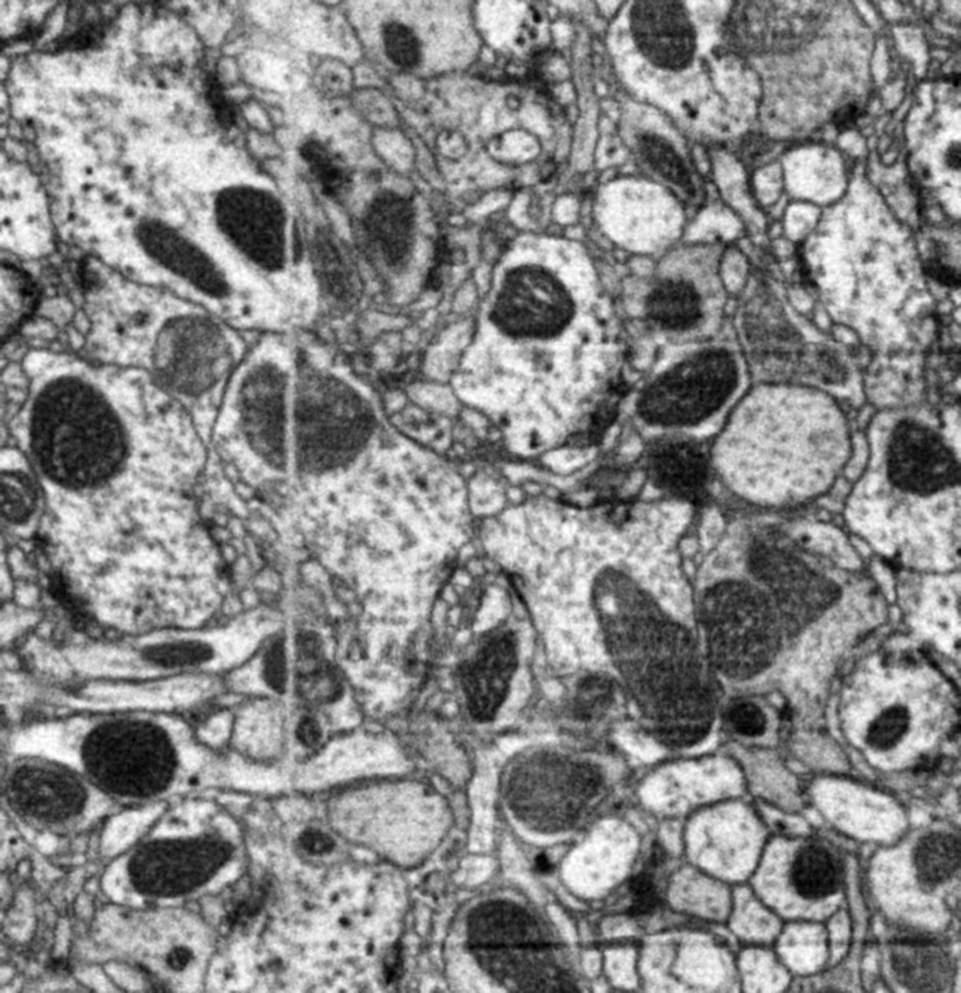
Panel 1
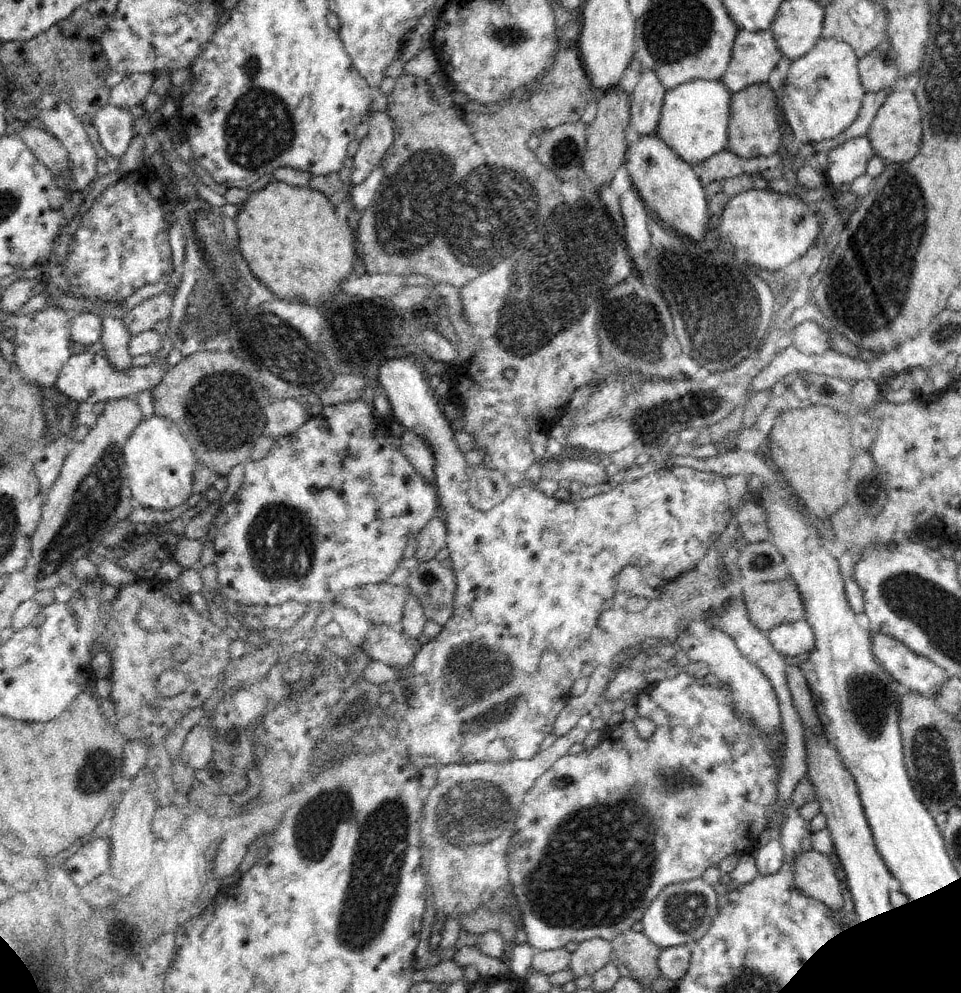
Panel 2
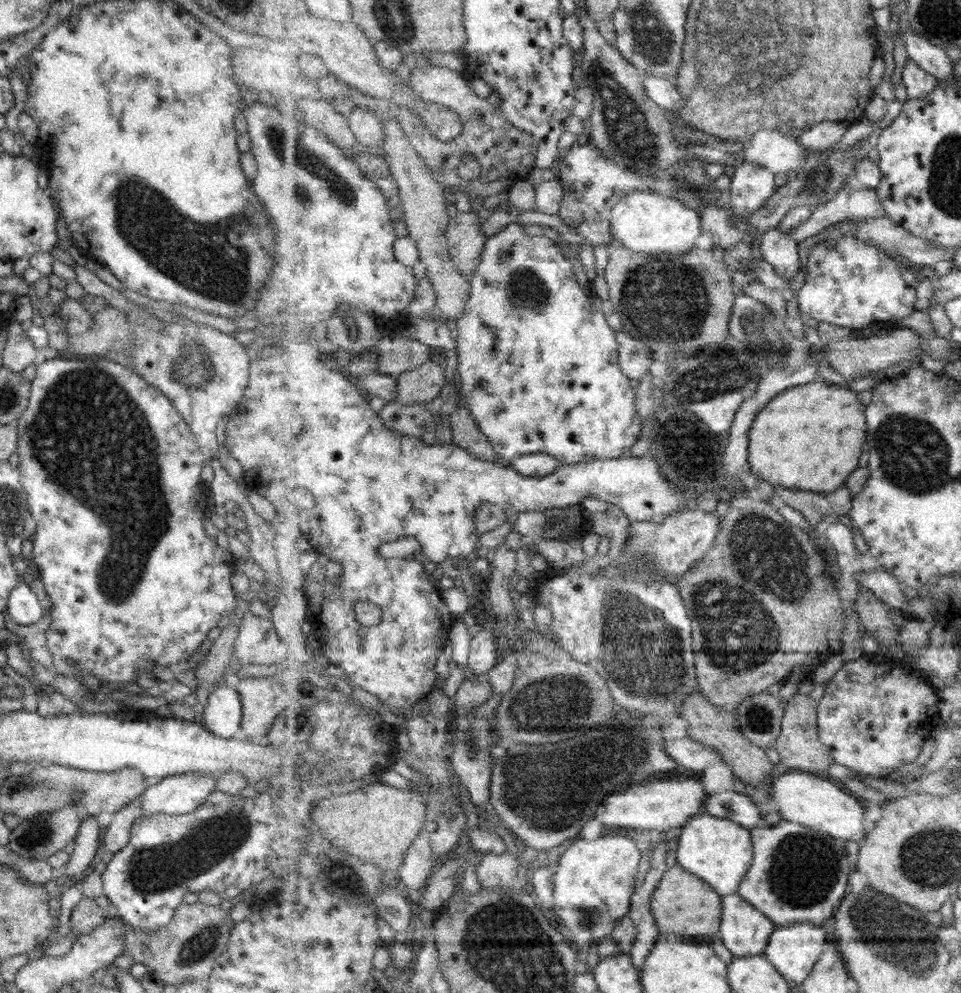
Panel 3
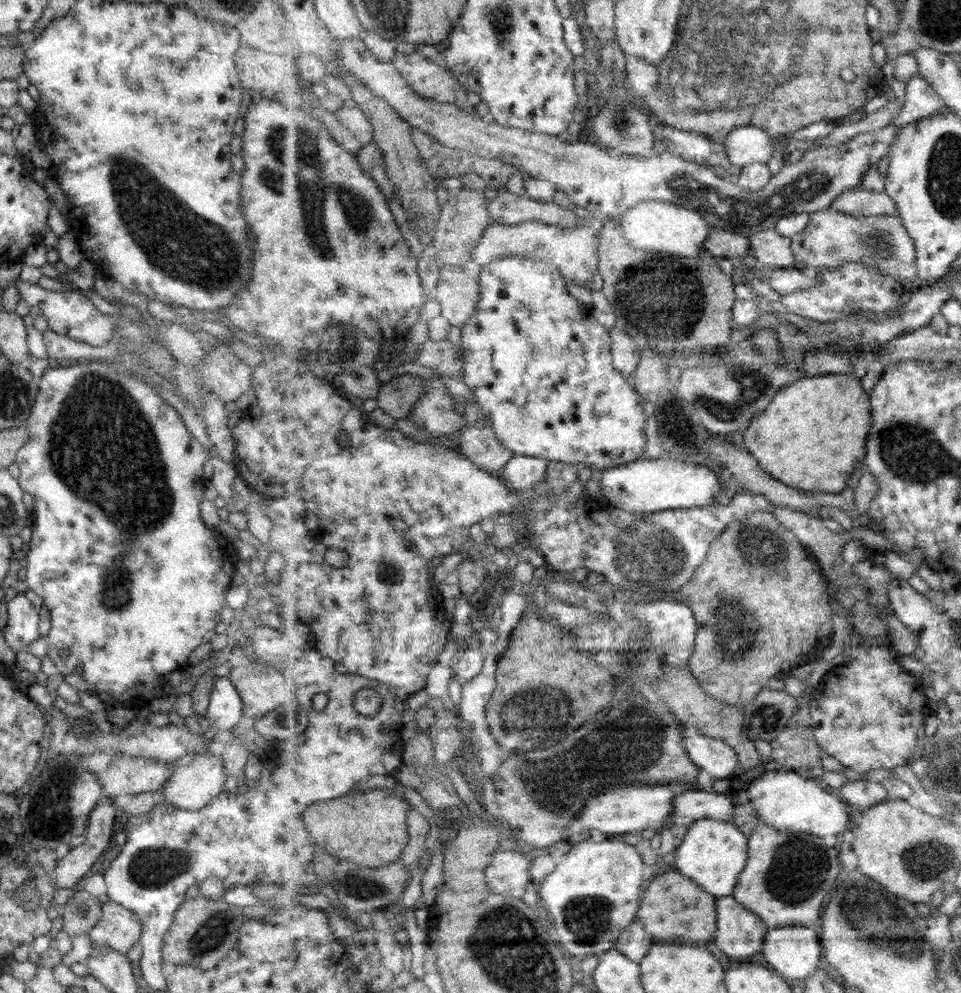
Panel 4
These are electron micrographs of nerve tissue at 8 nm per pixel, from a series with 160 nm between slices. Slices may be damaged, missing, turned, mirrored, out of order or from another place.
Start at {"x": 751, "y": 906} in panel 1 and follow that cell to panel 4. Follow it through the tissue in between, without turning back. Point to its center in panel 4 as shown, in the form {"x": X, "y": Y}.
{"x": 741, "y": 933}

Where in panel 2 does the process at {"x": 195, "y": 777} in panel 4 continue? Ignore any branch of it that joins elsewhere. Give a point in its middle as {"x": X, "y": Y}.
{"x": 919, "y": 675}

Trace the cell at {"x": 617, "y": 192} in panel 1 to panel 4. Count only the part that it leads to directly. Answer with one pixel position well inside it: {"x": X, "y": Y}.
{"x": 658, "y": 226}

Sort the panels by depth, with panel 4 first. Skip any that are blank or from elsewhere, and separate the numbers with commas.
4, 3, 2, 1

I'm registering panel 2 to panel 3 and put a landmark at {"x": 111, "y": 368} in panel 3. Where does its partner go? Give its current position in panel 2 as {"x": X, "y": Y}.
{"x": 515, "y": 876}

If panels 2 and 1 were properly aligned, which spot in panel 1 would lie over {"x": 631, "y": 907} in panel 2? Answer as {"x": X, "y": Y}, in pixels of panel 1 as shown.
{"x": 32, "y": 452}

